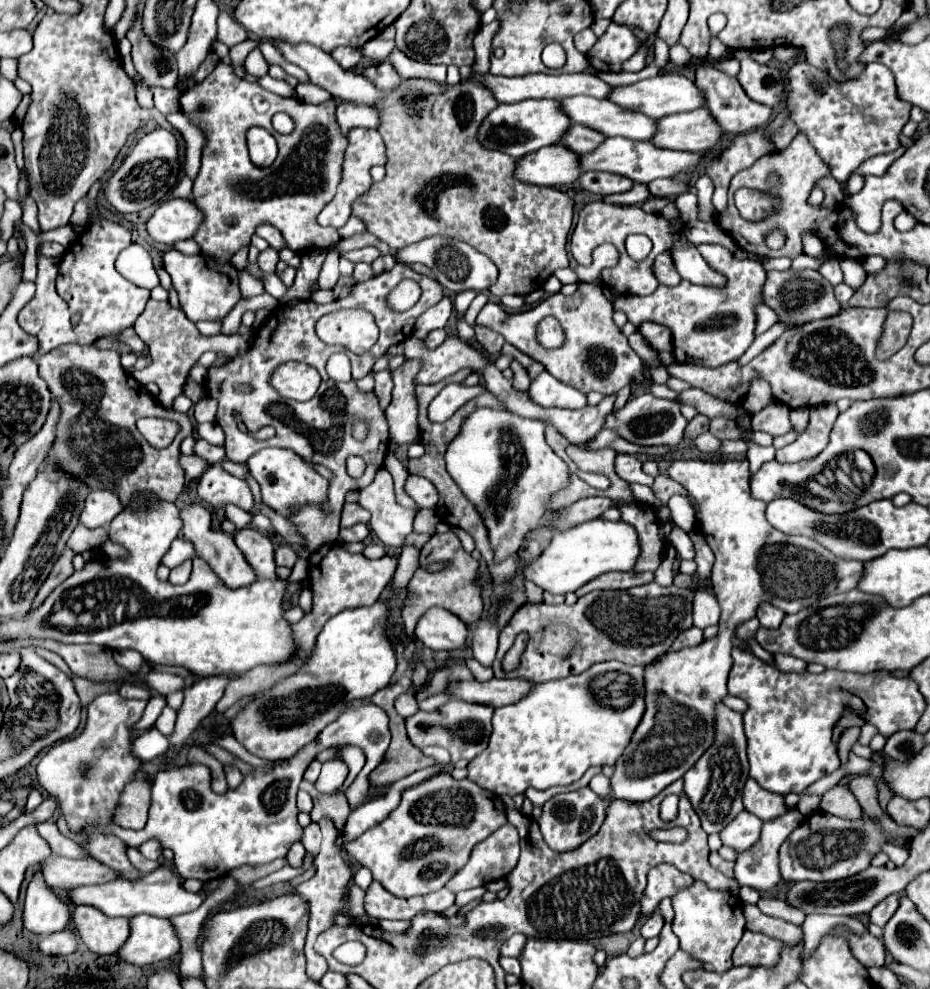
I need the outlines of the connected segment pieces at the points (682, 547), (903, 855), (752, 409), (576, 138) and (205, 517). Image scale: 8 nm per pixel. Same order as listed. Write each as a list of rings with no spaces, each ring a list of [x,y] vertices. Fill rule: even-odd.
[[[674,525],[670,533],[670,544],[676,549],[682,560],[693,560],[695,558],[694,545],[688,534]]]
[[[883,844],[881,852],[887,854],[889,860],[895,862],[895,864],[899,864],[899,866],[901,866],[901,864],[907,860],[907,856],[909,856],[909,852],[907,852],[905,848],[899,848],[899,846],[893,846],[893,844]]]
[[[755,378],[751,383],[751,390],[743,400],[743,408],[747,408],[749,414],[755,414],[763,410],[767,404],[771,404],[770,386],[762,378]]]
[[[573,124],[567,128],[567,132],[559,140],[559,144],[563,144],[565,148],[569,148],[575,154],[583,154],[583,152],[589,152],[591,148],[595,148],[595,144],[599,144],[599,140],[603,140],[601,132],[595,132],[581,124]]]
[[[191,504],[187,508],[181,510],[181,520],[183,520],[183,536],[185,540],[189,540],[195,546],[195,552],[201,560],[205,560],[211,570],[223,580],[223,584],[227,588],[241,588],[241,586],[249,586],[251,582],[257,580],[255,570],[251,568],[251,564],[247,562],[247,558],[243,556],[243,552],[237,548],[237,544],[233,542],[233,536],[221,530],[211,530],[211,514],[205,506],[201,504]]]

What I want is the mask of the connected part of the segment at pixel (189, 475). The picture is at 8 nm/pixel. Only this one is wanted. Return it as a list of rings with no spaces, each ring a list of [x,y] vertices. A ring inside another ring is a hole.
[[[179,456],[179,466],[183,468],[187,480],[197,480],[207,468],[207,464],[197,456]]]

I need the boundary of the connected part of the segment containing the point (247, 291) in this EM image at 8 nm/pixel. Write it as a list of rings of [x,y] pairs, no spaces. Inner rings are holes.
[[[245,270],[239,271],[239,288],[242,298],[258,296],[265,292],[263,284],[259,280],[251,278]]]

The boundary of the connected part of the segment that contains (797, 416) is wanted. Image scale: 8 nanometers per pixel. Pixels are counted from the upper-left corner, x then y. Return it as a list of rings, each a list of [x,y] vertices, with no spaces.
[[[795,408],[790,410],[789,418],[798,434],[803,432],[809,422],[809,408]]]

